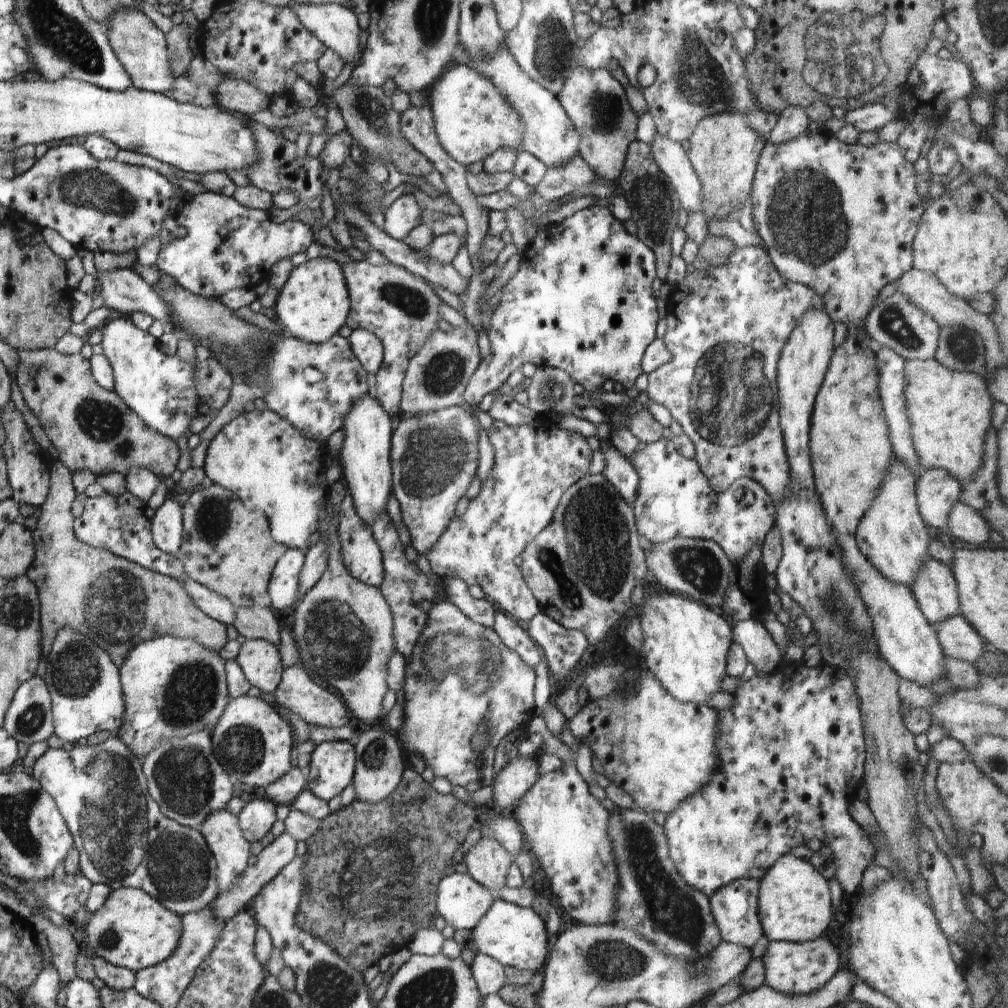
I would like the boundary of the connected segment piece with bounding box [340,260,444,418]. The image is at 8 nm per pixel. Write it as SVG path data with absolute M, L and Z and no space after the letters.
M348 261L340 264L342 267L345 283L349 289L350 310L346 324L354 329L364 329L374 333L383 344L383 361L379 366L376 376L376 396L377 401L388 413L390 418L401 417L401 396L402 385L405 372L416 351L422 343L434 332L437 331L437 320L440 316L439 306L444 303L434 293L432 286L424 282L423 277L416 276L408 272L405 268L384 262L381 265L372 265L367 261Z

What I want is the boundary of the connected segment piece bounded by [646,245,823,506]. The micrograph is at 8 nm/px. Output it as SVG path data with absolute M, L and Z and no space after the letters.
M764 245L746 248L734 247L725 263L708 267L708 270L705 271L695 269L693 272L687 272L684 279L673 285L672 288L671 295L667 301L667 328L663 336L665 347L671 354L671 360L648 373L648 386L646 388L648 396L650 400L665 406L671 412L673 420L676 420L682 426L684 434L692 440L695 446L696 462L698 462L700 470L704 473L704 476L707 476L708 482L716 492L722 492L740 477L748 477L764 488L776 506L789 492L788 488L791 486L791 472L789 471L789 462L779 423L780 402L776 382L778 361L780 360L780 353L787 343L788 336L796 326L797 320L809 308L823 309L823 300L810 287L786 280L783 276L780 276Z

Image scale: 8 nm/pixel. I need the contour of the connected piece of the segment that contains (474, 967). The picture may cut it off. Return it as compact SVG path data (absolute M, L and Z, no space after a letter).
M477 952L469 967L482 997L496 996L505 984L504 967L487 954Z

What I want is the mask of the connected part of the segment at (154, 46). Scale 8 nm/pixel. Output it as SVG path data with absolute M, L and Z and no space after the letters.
M135 8L117 10L107 22L106 33L115 55L131 76L132 86L145 91L169 94L175 78L168 62L165 34L142 11Z

